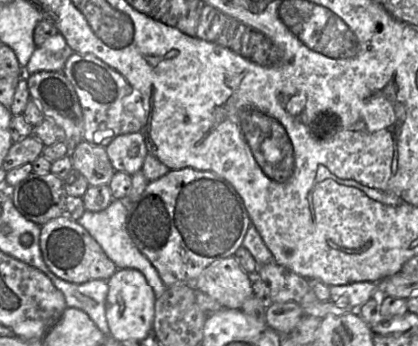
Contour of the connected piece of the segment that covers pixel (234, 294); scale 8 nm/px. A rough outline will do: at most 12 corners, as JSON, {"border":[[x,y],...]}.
{"border":[[234,256],[211,263],[194,286],[228,309],[253,295]]}

